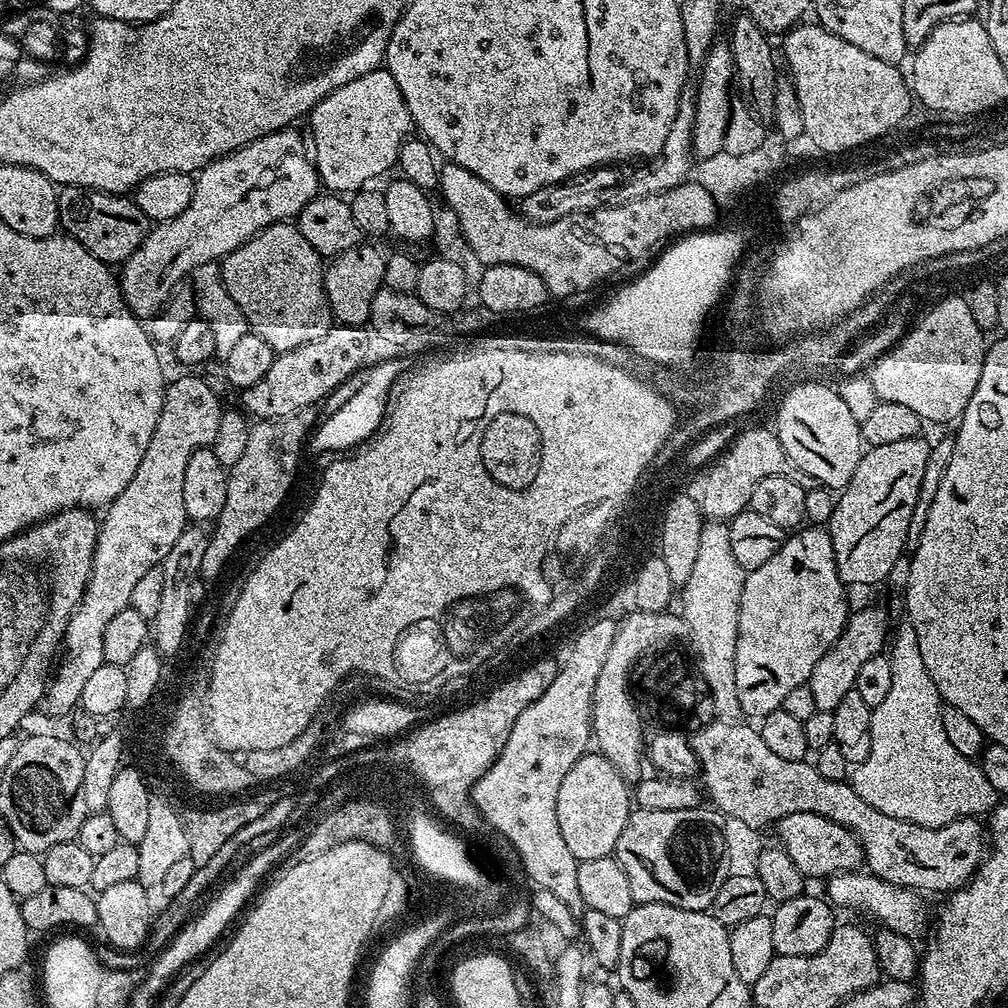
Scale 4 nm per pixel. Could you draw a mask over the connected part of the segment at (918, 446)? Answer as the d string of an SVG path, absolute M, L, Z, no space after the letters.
M918 435L914 438L905 438L903 442L869 447L858 462L858 470L854 470L854 478L836 496L834 514L826 525L826 531L830 534L830 542L834 546L834 562L838 566L840 581L845 586L887 581L896 563L905 555L911 514L918 503L922 474L926 474L926 462L930 462L932 453L932 444L924 439L923 435Z

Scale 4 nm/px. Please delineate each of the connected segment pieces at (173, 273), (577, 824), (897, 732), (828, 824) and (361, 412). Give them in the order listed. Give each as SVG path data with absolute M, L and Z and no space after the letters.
M289 126L281 128L279 132L272 132L268 136L258 138L254 142L250 142L244 148L238 149L236 152L229 152L226 156L221 156L218 160L211 160L207 166L201 168L195 177L192 185L192 197L190 198L190 206L186 206L186 210L178 218L173 220L165 220L157 223L155 227L149 231L144 240L138 246L138 250L134 250L134 254L130 254L130 258L125 260L118 272L120 282L120 290L124 294L124 300L128 304L129 312L133 312L135 316L141 318L151 318L157 312L164 311L164 305L172 296L175 289L181 287L183 278L191 277L192 271L203 264L210 264L219 261L221 258L233 252L239 244L244 244L250 237L256 236L263 228L269 228L272 224L291 221L293 218L299 217L300 211L305 208L310 201L321 191L320 174L316 171L316 165L313 157L310 155L310 148L307 143L300 141L300 136L295 132L295 127Z
M585 754L578 758L574 766L562 778L562 786L558 786L558 830L562 830L562 838L570 854L574 854L577 862L590 858L602 858L615 853L618 838L622 838L622 830L628 821L630 811L630 788L622 777L612 768L610 761L599 754Z
M907 622L901 624L901 628L897 632L895 629L890 640L894 682L891 684L886 698L872 710L872 752L866 758L866 762L855 765L854 776L856 772L856 780L854 779L854 787L857 794L866 798L866 802L870 802L870 806L874 806L874 810L882 810L882 814L890 814L890 818L902 818L906 822L914 822L918 826L926 826L927 828L945 828L950 822L960 820L964 816L976 818L981 815L979 812L985 811L984 813L987 813L995 808L998 803L998 793L994 790L994 786L990 786L990 782L986 782L986 774L982 774L979 763L971 756L958 754L958 750L954 750L950 738L946 738L946 730L942 730L942 714L940 713L942 701L938 694L938 686L934 686L934 678L930 678L930 670L926 670L926 662L922 662L922 654L916 645L916 635L912 625Z
M803 812L802 814L786 814L786 818L778 821L780 828L779 843L790 854L794 866L805 878L835 876L837 872L851 872L859 869L864 862L864 851L858 838L850 830L838 826L830 818L822 818L818 814Z
M389 358L388 361L380 364L373 363L368 366L370 369L370 384L360 389L355 389L352 395L344 404L340 405L325 421L324 419L317 425L310 438L310 448L318 454L336 452L332 454L342 454L364 443L367 443L380 429L385 421L392 387L388 380L394 380L395 376L400 380L396 372L400 373L400 365L396 358Z

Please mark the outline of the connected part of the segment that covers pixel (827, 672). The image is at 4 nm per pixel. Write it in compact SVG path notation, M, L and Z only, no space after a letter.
M864 608L861 612L853 611L848 618L848 624L844 633L838 638L838 642L822 658L818 658L818 666L808 679L810 694L814 694L814 706L817 712L833 712L846 698L848 692L853 691L858 678L858 669L869 658L881 655L885 651L890 640L890 628L888 632L888 612L884 608Z

